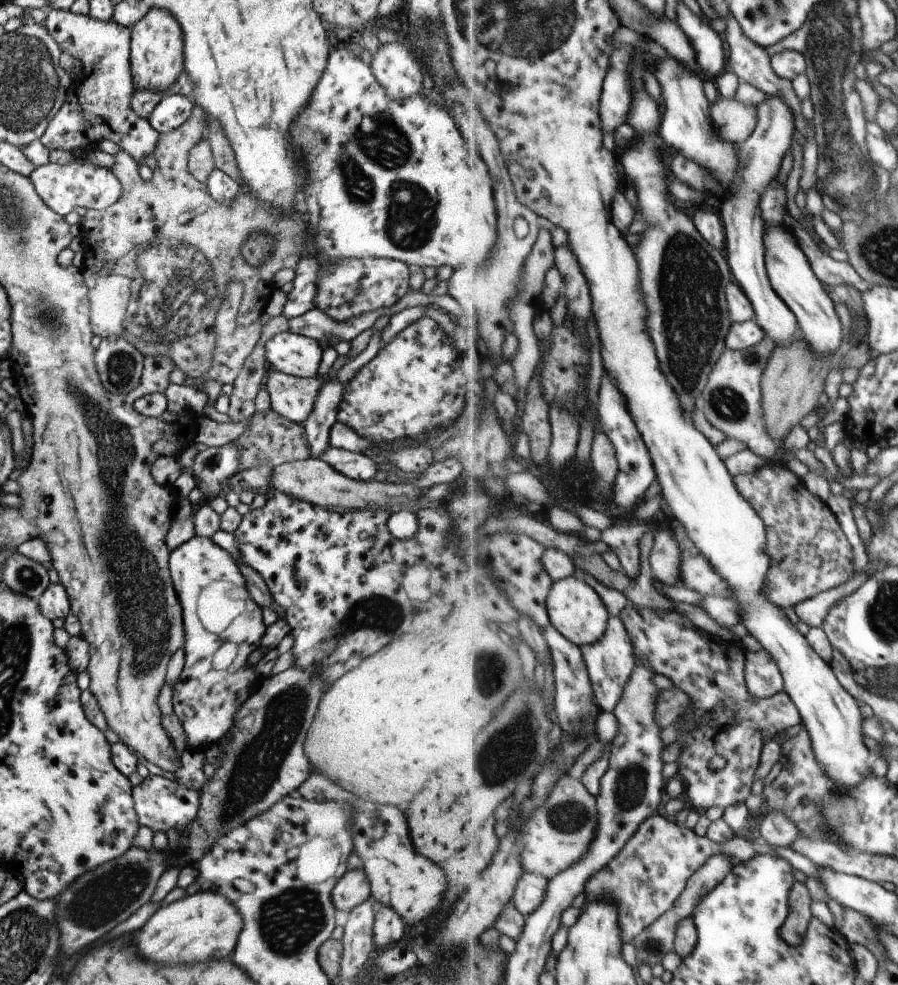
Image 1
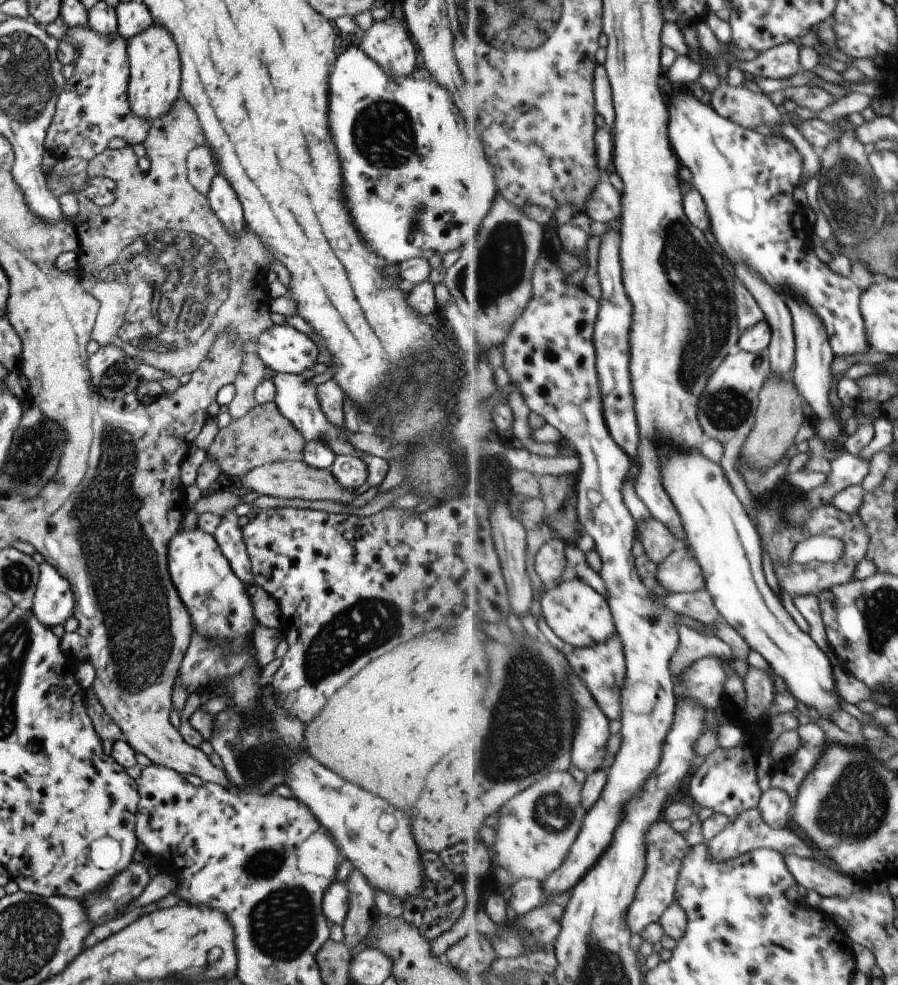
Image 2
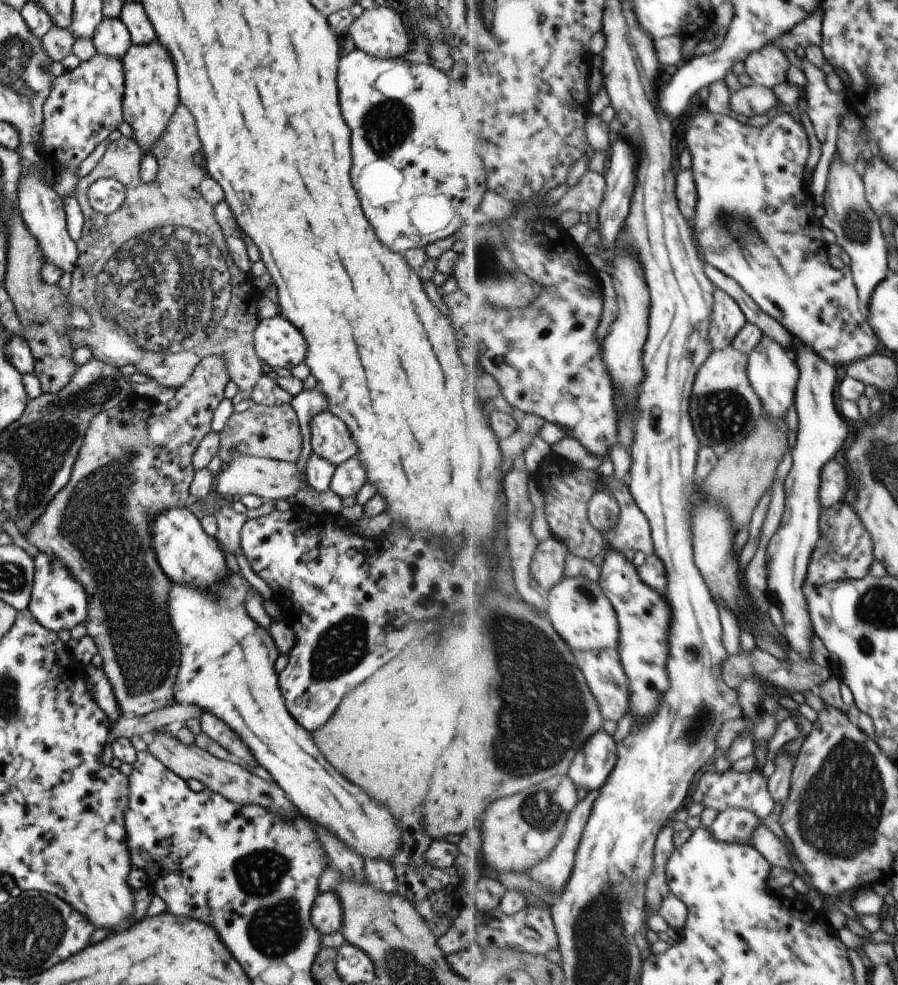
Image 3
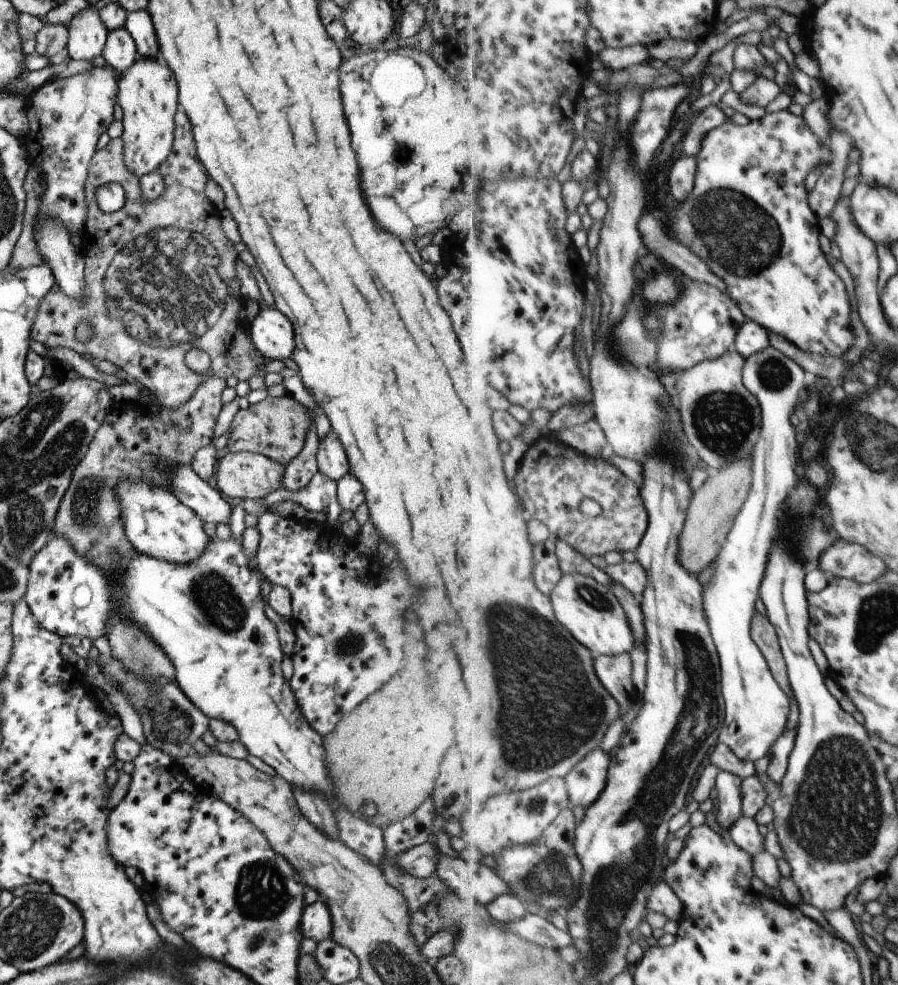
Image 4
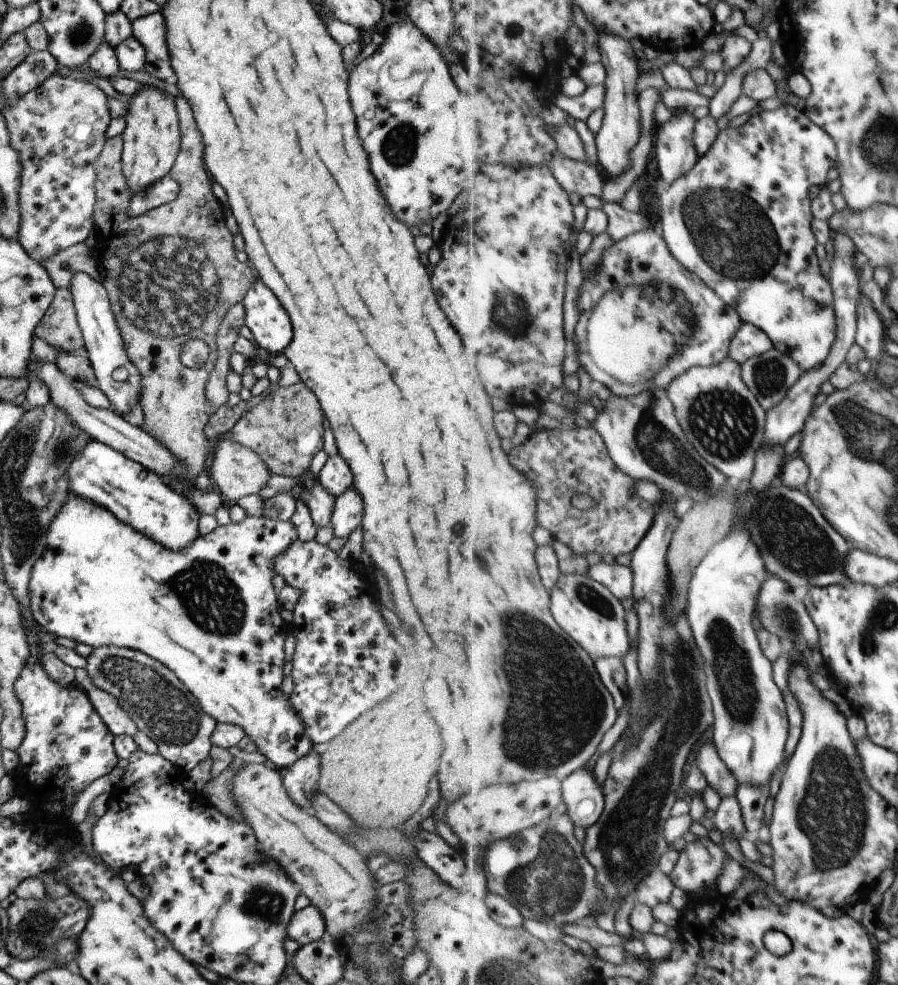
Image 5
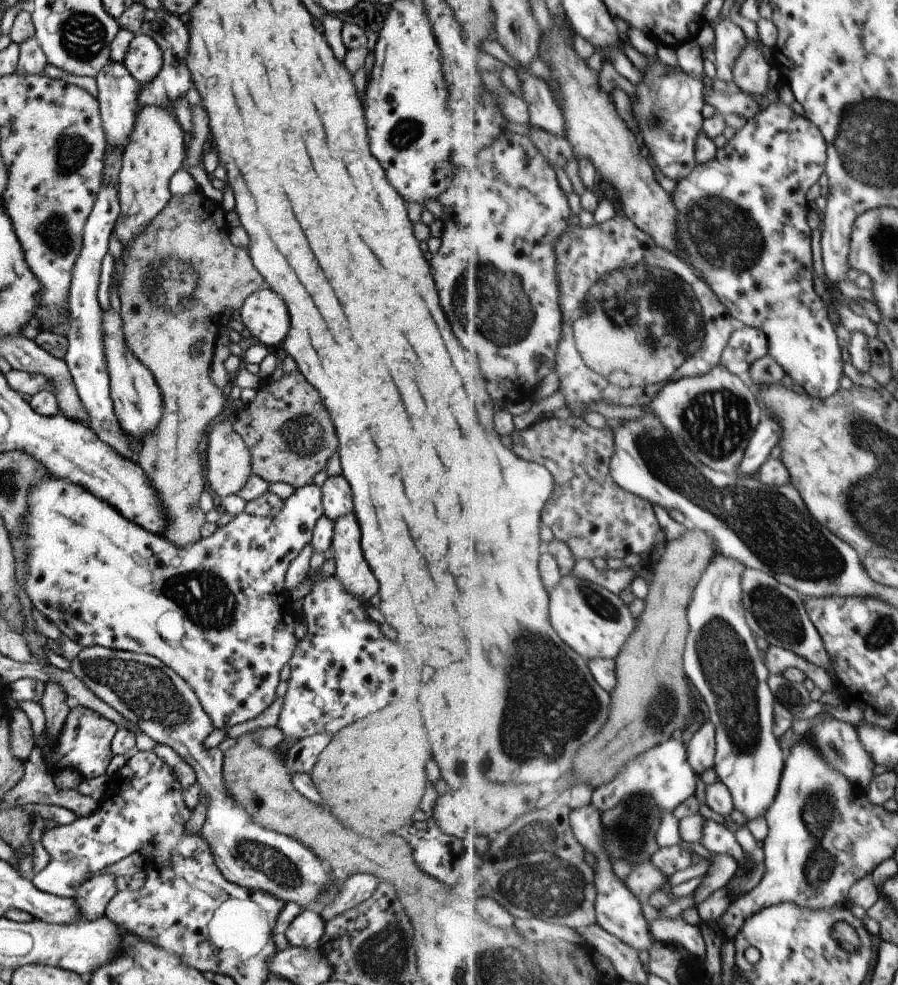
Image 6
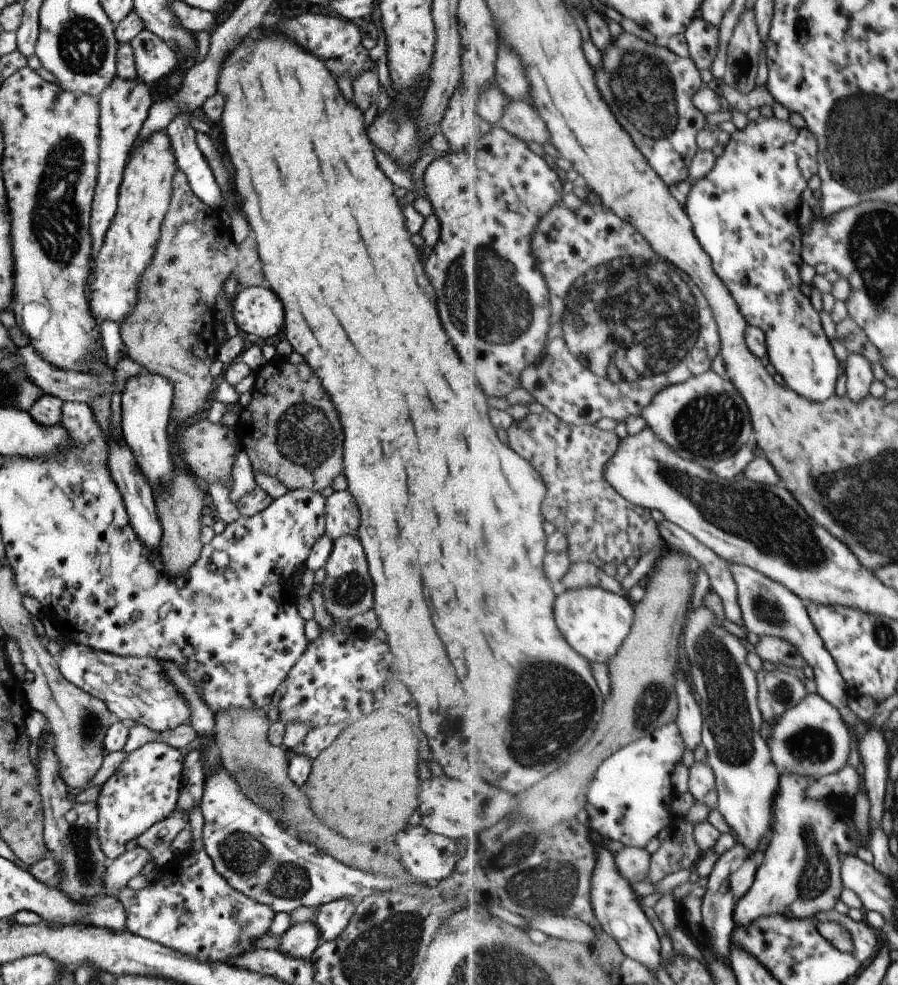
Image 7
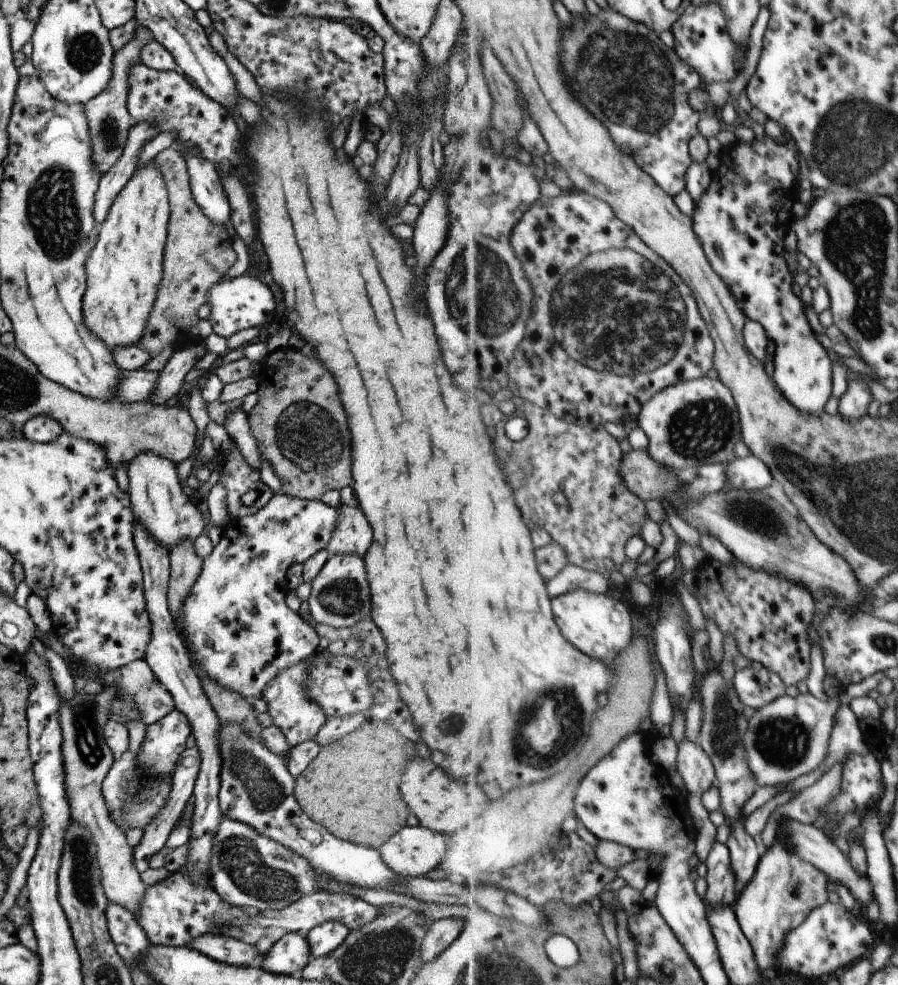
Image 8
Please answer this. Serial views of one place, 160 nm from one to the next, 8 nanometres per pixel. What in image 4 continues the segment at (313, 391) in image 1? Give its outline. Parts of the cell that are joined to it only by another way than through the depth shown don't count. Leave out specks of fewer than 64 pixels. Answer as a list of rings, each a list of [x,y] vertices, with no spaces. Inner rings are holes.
[[[331,432],[318,439],[315,456],[318,470],[329,480],[336,482],[336,480],[339,480],[341,476],[348,472],[345,452],[343,452],[339,440]]]

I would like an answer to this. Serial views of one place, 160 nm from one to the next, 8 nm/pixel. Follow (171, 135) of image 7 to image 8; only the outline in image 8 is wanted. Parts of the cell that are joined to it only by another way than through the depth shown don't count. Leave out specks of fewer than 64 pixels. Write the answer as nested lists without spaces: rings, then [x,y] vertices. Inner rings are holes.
[[[193,148],[181,154],[187,168],[191,195],[197,207],[211,224],[225,227],[231,210],[213,164],[203,160],[203,156],[199,156]]]

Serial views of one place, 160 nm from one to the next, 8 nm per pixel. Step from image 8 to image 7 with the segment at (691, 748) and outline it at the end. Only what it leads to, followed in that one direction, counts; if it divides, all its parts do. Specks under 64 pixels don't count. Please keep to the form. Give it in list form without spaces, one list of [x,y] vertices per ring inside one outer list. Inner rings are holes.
[[[695,760],[690,768],[689,792],[698,802],[703,802],[707,806],[716,809],[718,807],[718,788],[716,775],[709,764]]]

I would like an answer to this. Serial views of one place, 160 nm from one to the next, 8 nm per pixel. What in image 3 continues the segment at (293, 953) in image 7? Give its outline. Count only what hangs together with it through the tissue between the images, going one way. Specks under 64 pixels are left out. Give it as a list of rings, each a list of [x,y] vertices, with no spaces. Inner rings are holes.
[[[335,890],[317,895],[310,910],[310,921],[321,934],[341,930],[342,908]]]

